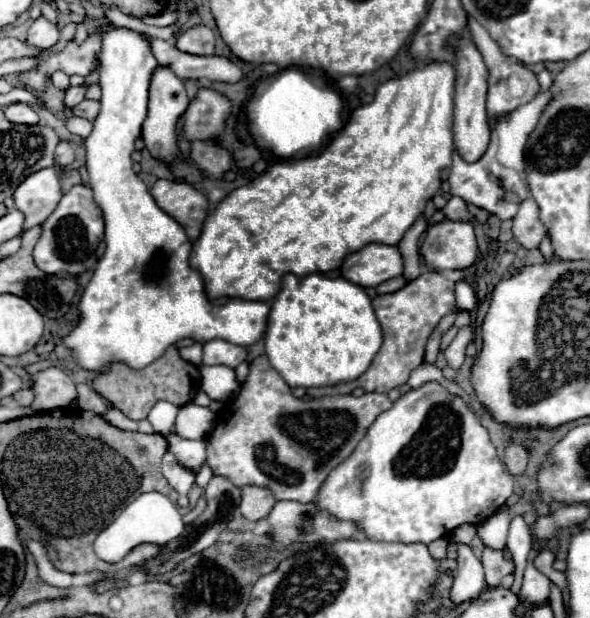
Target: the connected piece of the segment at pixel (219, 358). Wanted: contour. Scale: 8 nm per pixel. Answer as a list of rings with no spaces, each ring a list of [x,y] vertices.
[[[210,340],[204,344],[204,364],[226,364],[236,368],[240,362],[246,360],[246,348],[236,346],[226,340]]]

